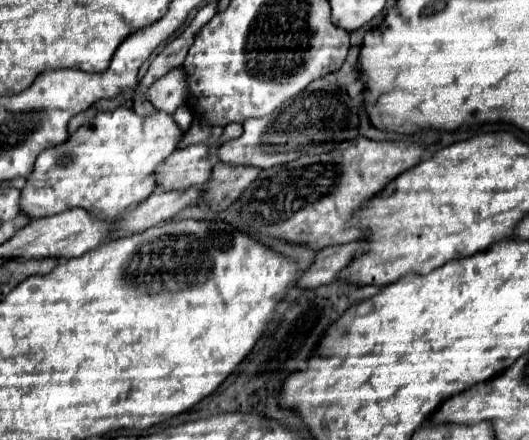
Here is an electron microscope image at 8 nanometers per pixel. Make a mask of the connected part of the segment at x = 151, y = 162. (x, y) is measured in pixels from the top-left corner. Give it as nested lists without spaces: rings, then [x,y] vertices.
[[[133,107],[97,113],[89,125],[81,125],[65,143],[49,147],[37,157],[35,169],[21,189],[21,209],[31,219],[57,215],[73,207],[93,209],[93,213],[115,219],[157,189],[157,167],[179,147],[183,135],[173,115],[165,111],[147,117],[137,115]]]

